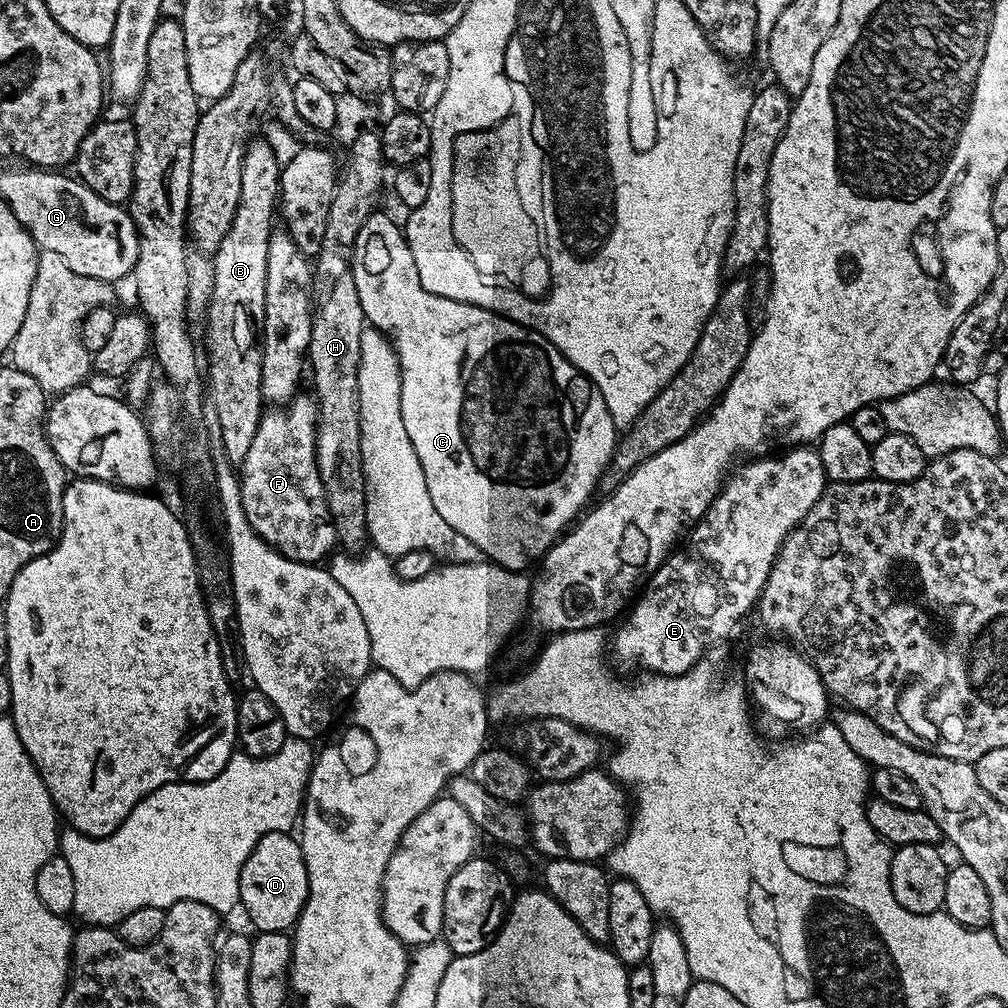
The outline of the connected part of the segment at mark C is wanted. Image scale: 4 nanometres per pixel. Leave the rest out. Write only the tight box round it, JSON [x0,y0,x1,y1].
[352,210,618,572]

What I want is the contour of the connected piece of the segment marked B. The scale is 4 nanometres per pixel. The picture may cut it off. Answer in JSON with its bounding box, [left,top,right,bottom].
[204,139,282,466]

